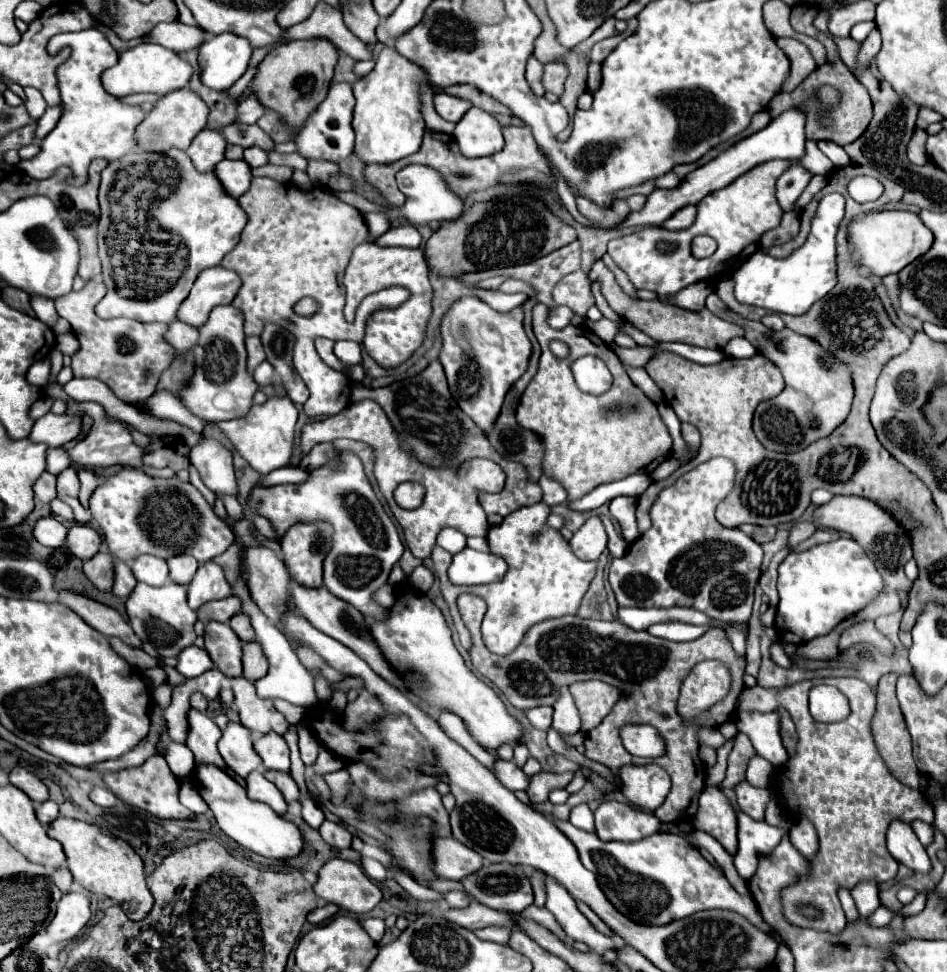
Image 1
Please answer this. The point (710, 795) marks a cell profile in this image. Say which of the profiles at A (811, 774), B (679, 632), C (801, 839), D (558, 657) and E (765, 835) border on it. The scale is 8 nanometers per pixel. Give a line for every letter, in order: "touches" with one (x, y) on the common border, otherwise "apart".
A: apart
B: apart
C: apart
D: touches (698, 804)
E: touches (736, 833)

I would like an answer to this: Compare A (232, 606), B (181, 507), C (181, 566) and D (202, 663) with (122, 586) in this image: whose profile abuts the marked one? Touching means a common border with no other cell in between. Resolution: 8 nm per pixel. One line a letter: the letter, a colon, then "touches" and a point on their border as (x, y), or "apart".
A: apart
B: touches (122, 559)
C: apart
D: apart

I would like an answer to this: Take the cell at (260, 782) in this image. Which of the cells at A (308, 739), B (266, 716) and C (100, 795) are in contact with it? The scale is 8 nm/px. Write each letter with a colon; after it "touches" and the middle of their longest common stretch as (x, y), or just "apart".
A: apart
B: apart
C: apart

